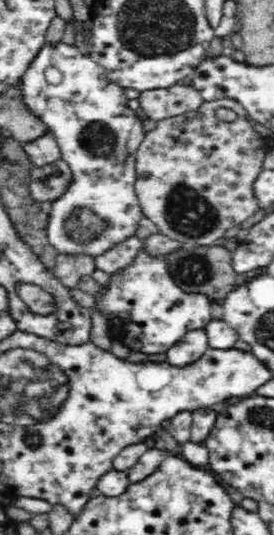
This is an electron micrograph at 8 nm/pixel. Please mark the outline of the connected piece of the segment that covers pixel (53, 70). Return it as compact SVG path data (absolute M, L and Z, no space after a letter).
M57 42L45 44L34 56L33 62L22 77L24 105L38 116L55 137L60 148L61 160L70 168L72 181L57 200L52 201L47 236L50 245L61 254L86 254L101 256L111 246L121 244L145 222L136 195L136 152L146 132L139 116L127 105L129 99L121 86L106 76L86 51L77 46Z

